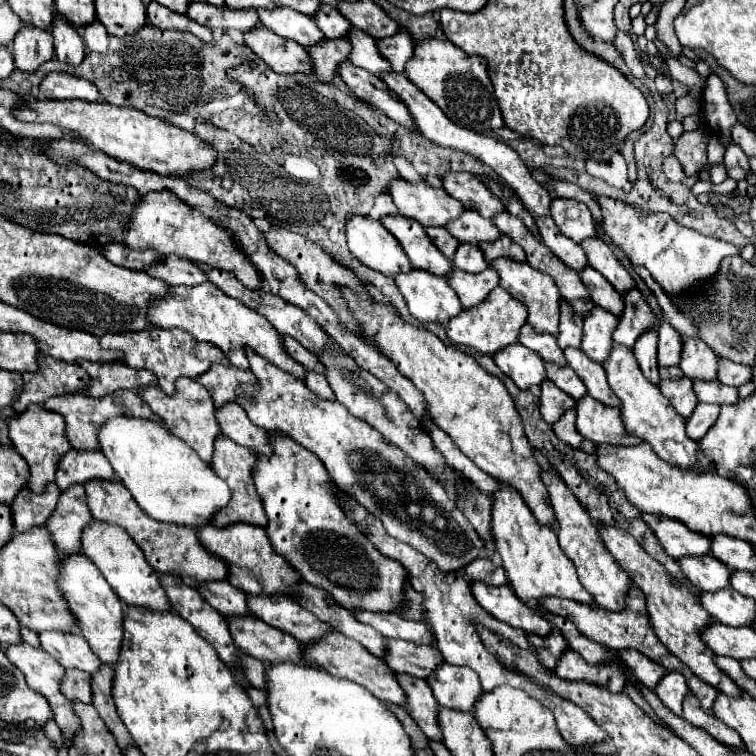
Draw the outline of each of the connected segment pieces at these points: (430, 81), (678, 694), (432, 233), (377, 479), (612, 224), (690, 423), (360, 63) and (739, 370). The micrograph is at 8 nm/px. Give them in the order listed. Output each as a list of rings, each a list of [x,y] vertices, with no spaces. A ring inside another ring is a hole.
[[[425,39],[415,45],[413,59],[405,67],[405,75],[413,81],[455,125],[467,127],[477,133],[487,133],[505,127],[493,85],[487,73],[487,61],[479,55],[467,55],[463,49],[447,39]]]
[[[677,671],[667,673],[655,687],[655,693],[675,715],[683,713],[683,697],[689,695],[689,689],[687,689],[687,681],[681,673],[677,673]]]
[[[427,227],[425,231],[427,231],[429,239],[437,245],[437,249],[439,249],[447,259],[451,259],[451,257],[453,257],[453,253],[455,253],[455,251],[457,251],[457,247],[459,247],[459,241],[455,241],[455,237],[451,237],[451,235],[447,233],[447,229],[445,229],[445,227],[443,227],[443,229]]]
[[[251,351],[247,357],[257,385],[241,385],[237,389],[237,403],[245,409],[253,425],[267,433],[279,431],[315,453],[339,489],[349,493],[373,517],[379,517],[391,537],[419,549],[427,559],[435,561],[443,573],[453,573],[481,555],[481,537],[457,509],[455,499],[451,499],[443,485],[423,467],[387,443],[371,425],[353,417],[341,403],[317,399],[303,381]]]
[[[591,193],[601,209],[601,229],[621,247],[633,265],[649,269],[653,279],[661,285],[665,295],[679,305],[679,301],[701,295],[715,281],[723,257],[739,255],[740,248],[727,241],[719,241],[679,225],[669,213],[647,213],[631,203]]]
[[[699,403],[693,415],[687,419],[687,435],[693,441],[699,441],[713,427],[713,423],[717,421],[717,415],[719,415],[719,405]]]
[[[351,27],[349,41],[351,41],[351,47],[353,47],[351,55],[349,55],[349,61],[353,65],[367,69],[375,77],[381,77],[383,73],[391,73],[393,71],[391,65],[387,65],[385,57],[381,57],[375,37],[367,37],[367,33]]]
[[[729,359],[719,361],[719,381],[731,387],[741,387],[753,379],[753,369],[749,365],[737,365]]]

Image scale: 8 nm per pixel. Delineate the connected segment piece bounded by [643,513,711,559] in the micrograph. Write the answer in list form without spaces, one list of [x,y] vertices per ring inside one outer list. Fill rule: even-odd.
[[[643,513],[643,519],[671,557],[679,559],[711,553],[711,537],[691,533],[687,525],[679,525],[679,521],[671,521],[671,517],[655,517],[653,513]]]

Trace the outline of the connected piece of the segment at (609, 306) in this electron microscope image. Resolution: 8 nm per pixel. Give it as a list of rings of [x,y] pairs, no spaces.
[[[587,267],[581,273],[581,279],[583,279],[585,287],[589,289],[589,295],[595,305],[607,309],[615,317],[619,317],[619,313],[623,313],[623,297],[613,289],[613,285],[599,271],[595,271],[593,267]]]

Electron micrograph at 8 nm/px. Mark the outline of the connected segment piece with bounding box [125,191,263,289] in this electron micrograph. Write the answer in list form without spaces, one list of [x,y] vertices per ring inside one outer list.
[[[169,191],[149,193],[135,205],[131,223],[125,231],[125,243],[135,251],[155,249],[161,255],[177,255],[193,263],[225,269],[233,273],[247,289],[261,289],[263,285],[259,271],[255,269],[255,265],[251,265],[251,261],[247,261],[243,251],[231,239],[231,235],[223,231],[219,225],[215,225],[209,217],[199,213],[197,209],[185,205],[181,199],[177,199]]]

